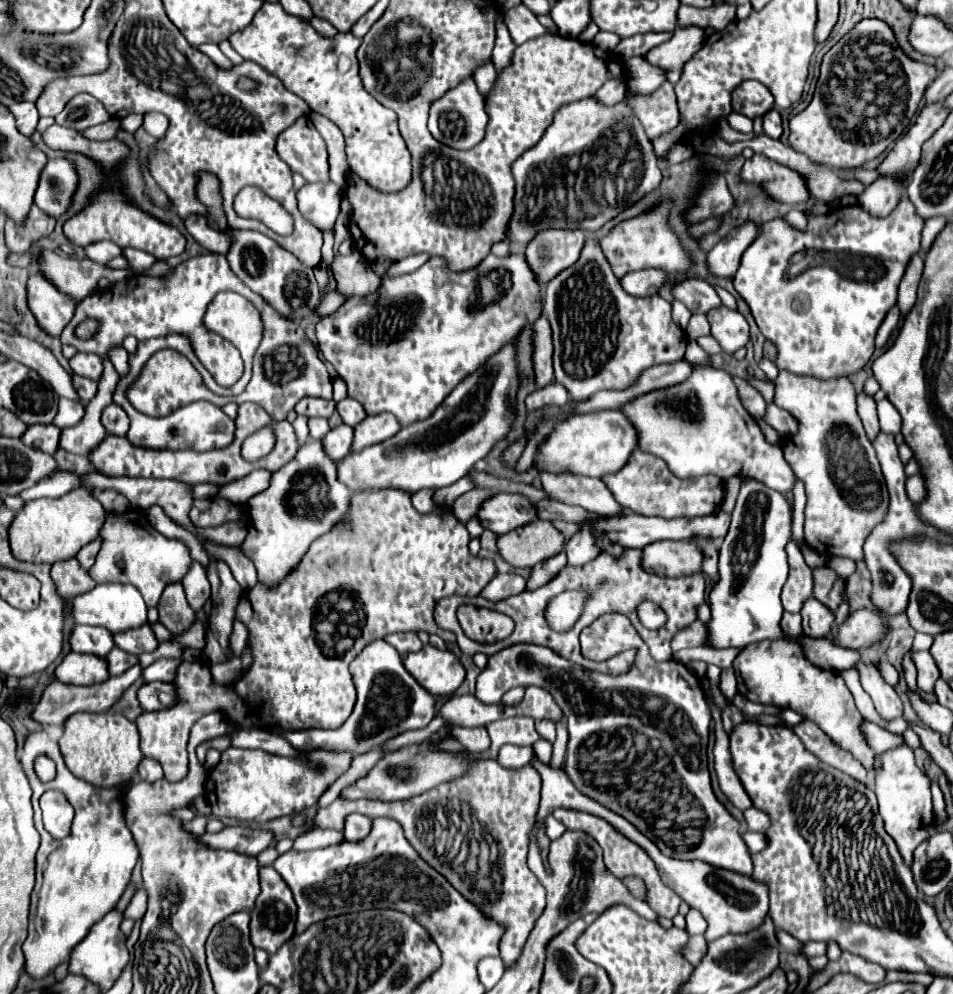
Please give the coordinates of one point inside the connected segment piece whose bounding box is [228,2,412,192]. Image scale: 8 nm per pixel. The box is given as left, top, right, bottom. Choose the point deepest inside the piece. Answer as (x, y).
(323, 71)

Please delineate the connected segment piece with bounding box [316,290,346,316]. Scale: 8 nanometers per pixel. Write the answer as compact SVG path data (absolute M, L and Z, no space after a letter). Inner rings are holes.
M336 290L336 292L330 292L328 296L324 296L324 298L320 300L316 312L320 312L322 316L328 316L328 314L332 314L334 310L338 310L344 302L346 302L346 296L340 296L338 290Z

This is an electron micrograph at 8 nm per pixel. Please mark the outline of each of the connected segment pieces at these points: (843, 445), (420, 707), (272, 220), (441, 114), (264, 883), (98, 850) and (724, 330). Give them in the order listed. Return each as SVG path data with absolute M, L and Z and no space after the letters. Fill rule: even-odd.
M780 372L774 380L774 404L788 410L798 420L796 436L784 444L784 458L792 466L794 474L806 486L806 544L824 556L848 556L856 562L864 560L864 542L872 530L888 514L888 488L876 456L874 446L866 438L866 432L856 414L856 392L848 378L840 380L816 380L812 376L796 376Z
M376 640L368 644L350 664L350 674L354 678L354 686L358 690L358 700L348 716L348 720L334 730L324 728L308 728L284 734L280 730L272 730L274 734L284 736L294 748L298 750L326 750L326 752L350 752L352 756L366 754L378 746L382 746L386 740L406 732L424 728L432 716L434 706L440 696L426 692L426 688L420 688L416 678L408 674L404 668L404 662L400 654L384 640Z
M248 186L242 188L238 196L236 212L246 218L260 218L272 231L279 235L289 235L293 232L294 221L290 214L276 200L260 192L260 188Z
M472 76L464 78L458 86L448 90L442 98L434 100L430 106L430 118L428 118L428 130L430 134L452 148L468 150L476 146L484 138L484 130L488 124L488 116L484 112L484 96L478 92L476 82Z
M262 866L260 868L260 896L256 898L254 908L250 910L250 942L254 948L262 948L268 954L274 954L284 942L288 942L294 936L294 922L296 922L296 902L292 898L292 892L284 878L272 868Z
M44 730L28 736L20 762L34 792L34 822L36 830L40 832L40 848L35 857L36 883L31 893L28 935L22 950L26 956L26 972L34 978L44 978L58 964L66 962L70 958L70 950L88 934L90 926L102 920L102 916L116 906L138 862L138 844L126 826L126 814L122 814L124 804L120 796L126 788L98 788L72 776L62 760L58 742L50 740ZM40 754L50 756L58 768L56 778L48 784L42 784L32 768L34 758ZM50 788L64 792L76 812L72 820L72 830L62 840L52 838L42 826L38 798Z
M720 304L718 308L712 308L706 314L706 318L710 322L712 336L718 340L718 344L722 346L724 352L732 354L734 350L746 346L746 342L750 338L748 322L738 310L730 310L724 304Z

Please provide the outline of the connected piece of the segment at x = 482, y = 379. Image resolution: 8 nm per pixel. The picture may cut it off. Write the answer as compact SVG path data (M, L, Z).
M514 342L500 350L484 368L462 380L460 386L424 422L404 426L396 436L362 452L348 454L338 462L338 480L350 490L360 488L400 488L416 492L422 488L442 488L464 478L490 448L506 436L514 420L516 402L516 362Z

